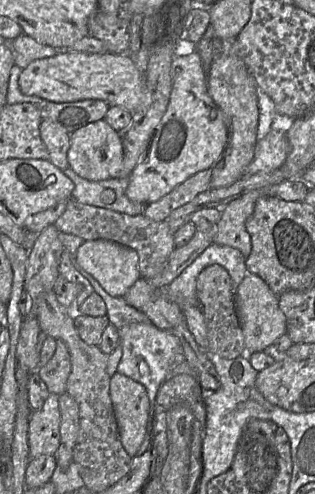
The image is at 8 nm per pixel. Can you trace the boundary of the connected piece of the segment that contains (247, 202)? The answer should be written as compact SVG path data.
M253 190L230 201L225 207L217 208L221 211L222 215L217 225L217 233L214 237L214 243L236 248L246 259L252 251L252 242L246 229L246 221L253 214L256 201L265 195L270 195L269 190Z

